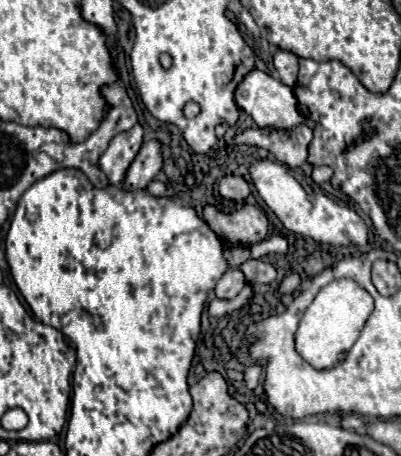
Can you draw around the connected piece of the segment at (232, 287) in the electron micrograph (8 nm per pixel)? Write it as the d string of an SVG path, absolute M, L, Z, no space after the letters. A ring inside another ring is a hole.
M228 267L228 271L224 273L224 277L220 277L220 281L216 283L216 297L218 299L234 299L242 287L246 285L242 271L238 271L238 267Z

